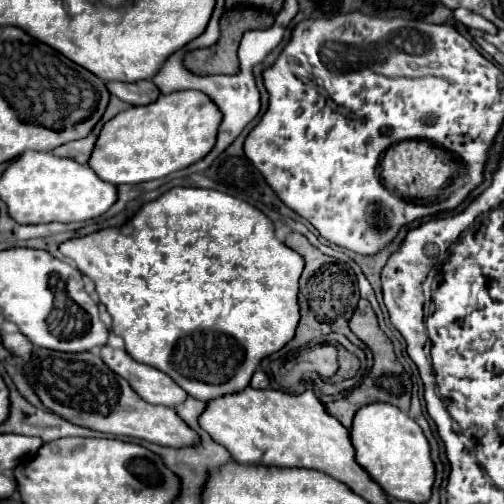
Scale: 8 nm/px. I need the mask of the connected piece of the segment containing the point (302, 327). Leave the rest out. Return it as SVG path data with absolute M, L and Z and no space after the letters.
M298 232L288 234L286 246L290 246L294 252L298 252L304 258L304 272L302 272L302 278L300 278L300 294L298 294L302 318L300 318L298 328L296 328L294 340L286 348L290 348L290 350L300 348L300 346L308 344L312 338L318 338L318 336L324 336L324 334L330 334L330 332L350 336L348 320L352 318L356 304L360 300L360 292L358 292L354 272L346 264L322 254L318 248L314 248Z

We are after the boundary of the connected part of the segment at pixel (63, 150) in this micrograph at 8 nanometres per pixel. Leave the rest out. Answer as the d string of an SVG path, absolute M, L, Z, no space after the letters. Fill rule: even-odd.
M88 134L84 140L74 140L74 142L68 142L68 144L60 146L60 148L54 148L52 154L76 160L78 164L88 164L88 158L90 158L90 152L94 148L94 142L96 142L96 136Z

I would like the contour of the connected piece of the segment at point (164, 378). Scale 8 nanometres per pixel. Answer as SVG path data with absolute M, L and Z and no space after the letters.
M106 344L100 348L100 356L108 364L108 368L112 368L118 376L126 378L132 390L150 404L176 406L188 396L168 374L132 360L126 350L118 350Z

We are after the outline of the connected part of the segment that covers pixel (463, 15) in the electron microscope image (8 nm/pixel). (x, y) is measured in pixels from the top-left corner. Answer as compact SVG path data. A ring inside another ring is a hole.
M456 8L456 10L454 10L454 16L456 16L456 20L460 20L460 22L462 22L464 26L468 26L468 28L478 28L478 30L484 30L484 32L488 32L488 34L496 34L496 32L498 32L498 28L496 28L490 20L486 20L484 16L480 16L480 14L472 12L472 10Z

